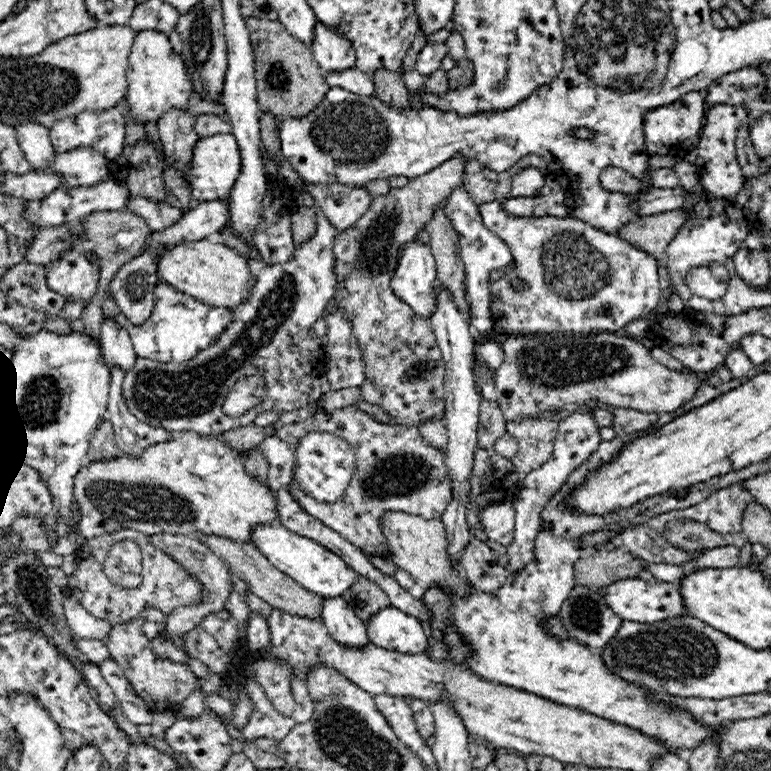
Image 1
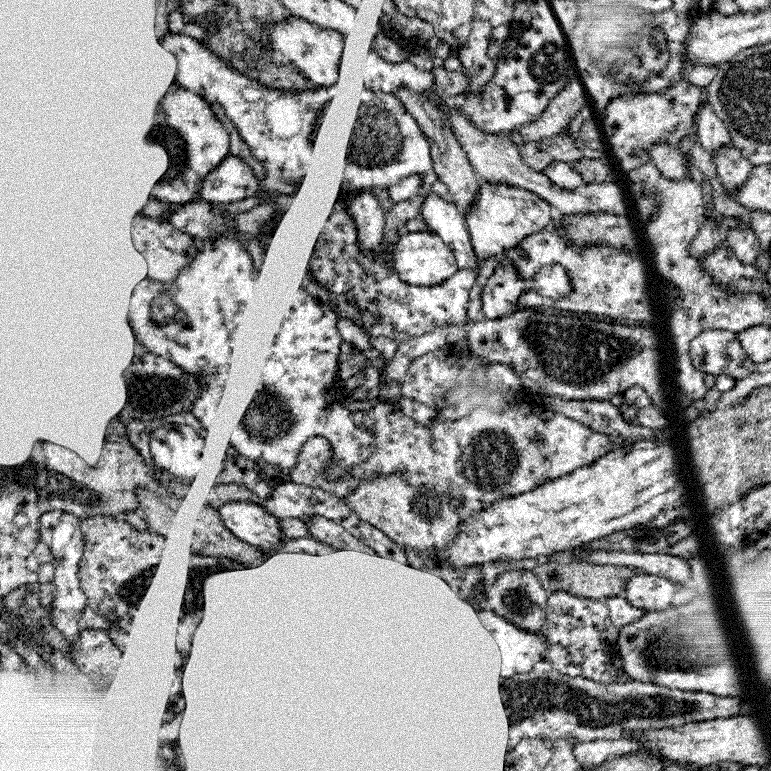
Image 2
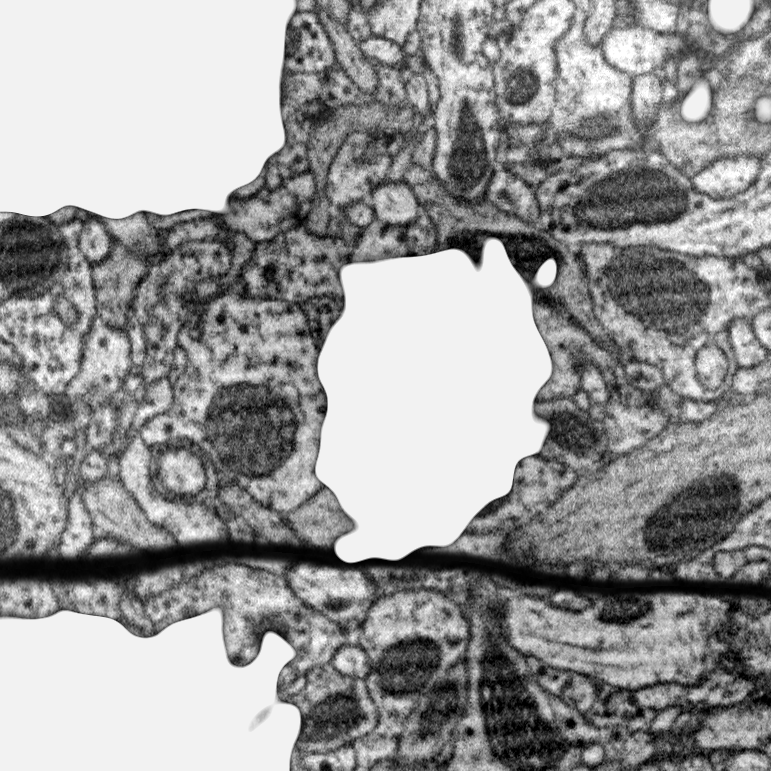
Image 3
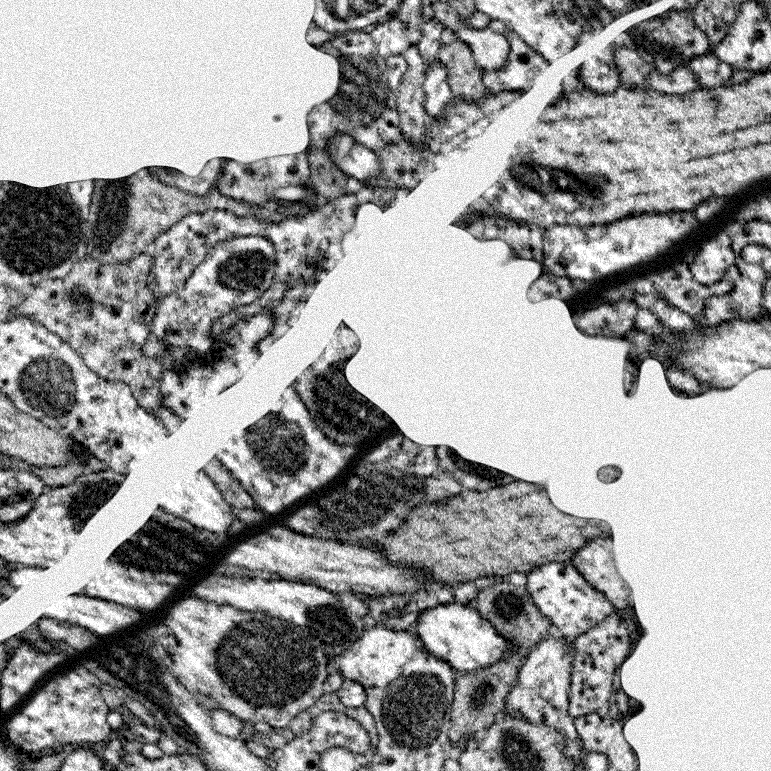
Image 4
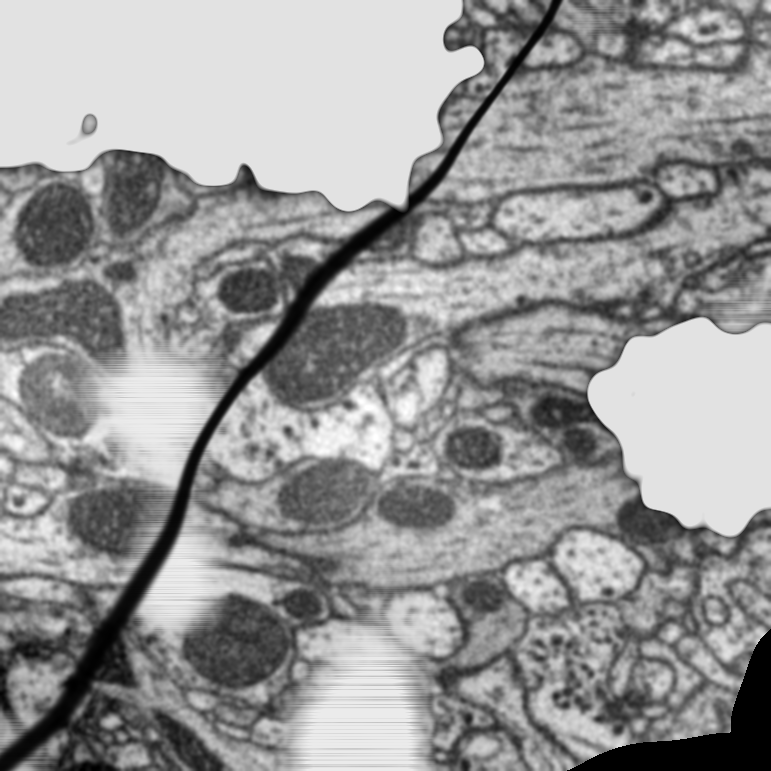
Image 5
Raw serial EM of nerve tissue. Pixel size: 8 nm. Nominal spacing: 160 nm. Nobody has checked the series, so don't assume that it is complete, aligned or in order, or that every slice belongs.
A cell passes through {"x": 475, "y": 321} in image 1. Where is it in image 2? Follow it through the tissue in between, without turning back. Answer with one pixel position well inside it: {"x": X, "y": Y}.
{"x": 501, "y": 298}

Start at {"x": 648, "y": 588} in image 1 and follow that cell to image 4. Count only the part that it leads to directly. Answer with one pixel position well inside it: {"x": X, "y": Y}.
{"x": 559, "y": 591}

